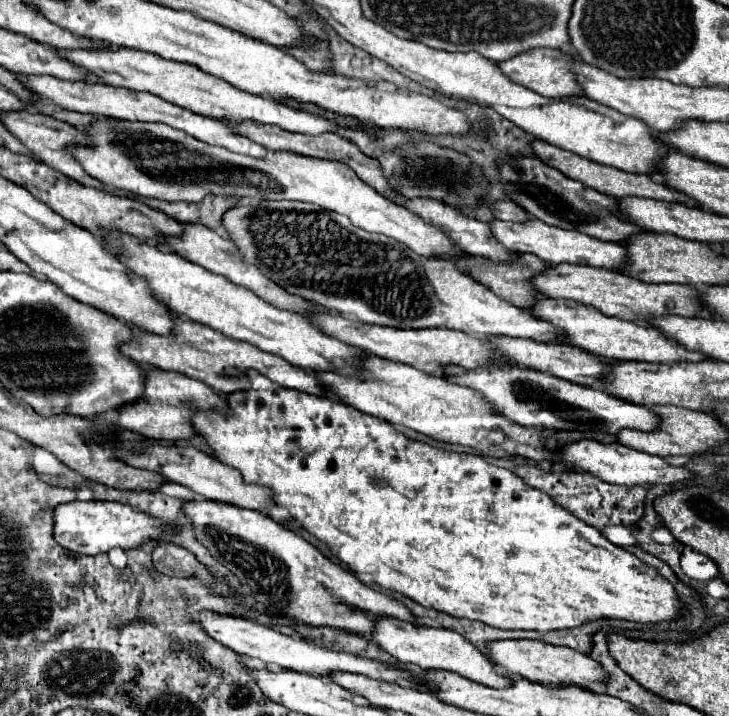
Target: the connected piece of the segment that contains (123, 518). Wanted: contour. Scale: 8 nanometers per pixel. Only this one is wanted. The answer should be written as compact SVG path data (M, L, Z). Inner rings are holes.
M71 501L55 509L55 541L69 551L83 555L107 553L113 547L119 549L139 549L145 541L159 541L161 533L167 529L177 529L177 525L167 525L159 517L143 513L125 503L113 501Z

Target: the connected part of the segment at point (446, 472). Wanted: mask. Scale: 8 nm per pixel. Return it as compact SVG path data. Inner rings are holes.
M281 389L279 393L265 393L265 391L233 393L227 395L227 403L231 407L231 415L219 415L217 411L197 411L193 415L197 431L213 447L215 457L221 463L239 469L241 475L245 477L245 483L257 483L269 487L275 495L275 503L285 507L291 513L291 517L303 525L303 529L321 539L329 549L337 551L339 561L347 563L351 571L369 573L373 581L383 589L403 593L405 597L413 599L423 607L431 607L453 617L477 619L489 627L499 627L499 629L533 629L541 633L573 629L595 619L621 619L641 625L653 625L653 623L675 621L683 615L685 603L677 597L673 585L665 577L661 577L651 565L639 561L627 549L609 543L609 539L605 539L595 527L589 527L575 515L569 515L569 511L565 511L563 507L557 507L557 503L553 503L549 495L529 487L515 473L487 463L483 457L451 453L435 449L421 441L411 441L399 431L395 431L395 427L383 419L361 413L341 401L301 393L295 389Z

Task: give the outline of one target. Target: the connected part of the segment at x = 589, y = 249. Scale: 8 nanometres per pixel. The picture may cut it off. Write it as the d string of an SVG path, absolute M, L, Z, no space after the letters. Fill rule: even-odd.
M531 219L527 223L509 223L509 221L493 221L489 223L495 239L521 253L533 253L547 261L549 265L559 265L559 263L571 263L571 265L591 265L591 267L601 267L601 269L623 269L627 263L627 251L625 247L619 247L619 243L605 243L601 239L593 239L585 233L577 231L565 231L559 227L545 225L537 219Z

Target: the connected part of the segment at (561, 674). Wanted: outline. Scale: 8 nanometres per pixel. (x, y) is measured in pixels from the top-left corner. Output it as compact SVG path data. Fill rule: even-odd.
M495 641L487 645L491 661L511 675L521 675L533 683L541 683L547 687L563 687L577 685L587 689L591 683L607 683L607 671L589 655L583 655L569 647L555 647L541 641Z

